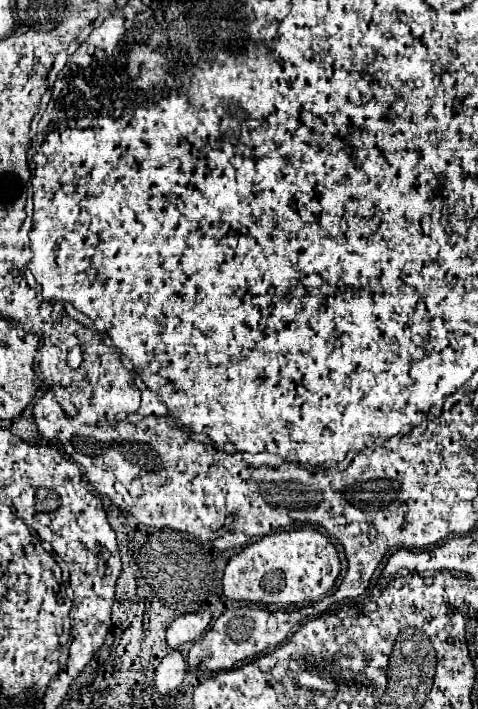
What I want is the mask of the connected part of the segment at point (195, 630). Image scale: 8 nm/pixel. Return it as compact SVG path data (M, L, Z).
M208 611L202 613L188 613L178 617L168 629L166 629L166 643L170 649L176 649L188 641L196 641L210 625L212 615Z

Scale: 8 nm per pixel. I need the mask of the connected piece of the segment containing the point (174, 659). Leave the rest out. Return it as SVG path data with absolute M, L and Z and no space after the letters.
M172 651L170 655L166 655L155 670L154 687L158 689L158 693L171 693L176 690L183 682L187 669L187 663L180 651Z

